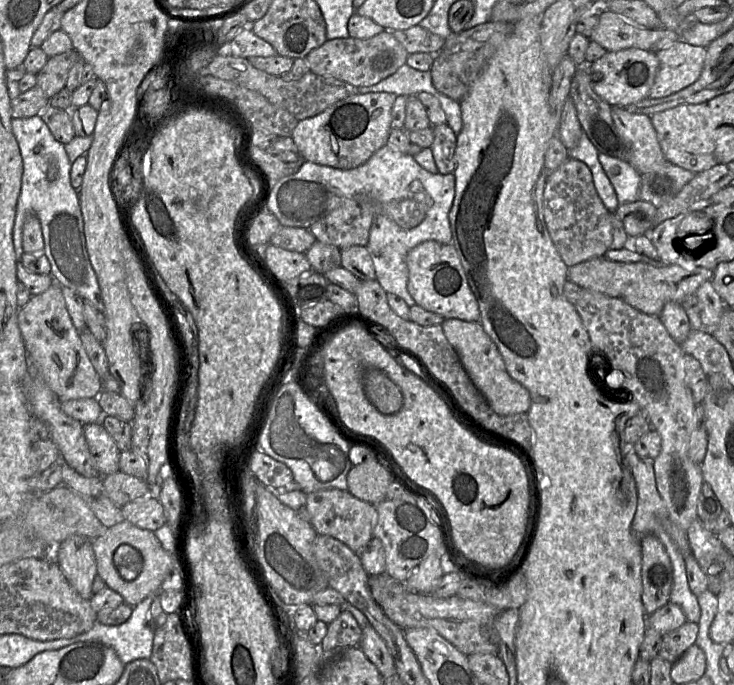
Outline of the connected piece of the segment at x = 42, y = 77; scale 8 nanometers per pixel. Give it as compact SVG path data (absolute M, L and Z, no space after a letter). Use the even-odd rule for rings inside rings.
M75 49L49 57L45 66L36 75L36 86L50 99L65 88L69 70L79 60L80 55Z

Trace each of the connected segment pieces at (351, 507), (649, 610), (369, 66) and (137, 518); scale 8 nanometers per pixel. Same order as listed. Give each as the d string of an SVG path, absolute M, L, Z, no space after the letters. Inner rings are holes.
M330 488L307 494L306 509L317 535L329 535L346 544L355 553L360 552L373 537L377 522L376 505L354 497L349 491Z
M646 535L642 546L642 594L646 615L650 615L670 602L673 586L673 567L669 554L660 539Z
M383 30L368 38L353 37L326 40L320 47L305 56L311 72L347 82L356 87L372 86L395 73L406 63L408 52L391 31Z
M151 487L150 493L146 497L127 503L120 507L120 509L125 521L144 530L153 532L166 523L163 507L156 496L151 493Z

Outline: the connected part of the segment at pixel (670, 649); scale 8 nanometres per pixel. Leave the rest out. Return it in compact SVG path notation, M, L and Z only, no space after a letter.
M686 622L679 628L663 635L658 656L675 663L681 655L696 642L698 624Z

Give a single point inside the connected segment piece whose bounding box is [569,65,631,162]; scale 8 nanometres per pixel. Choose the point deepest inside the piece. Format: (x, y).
(595, 115)

